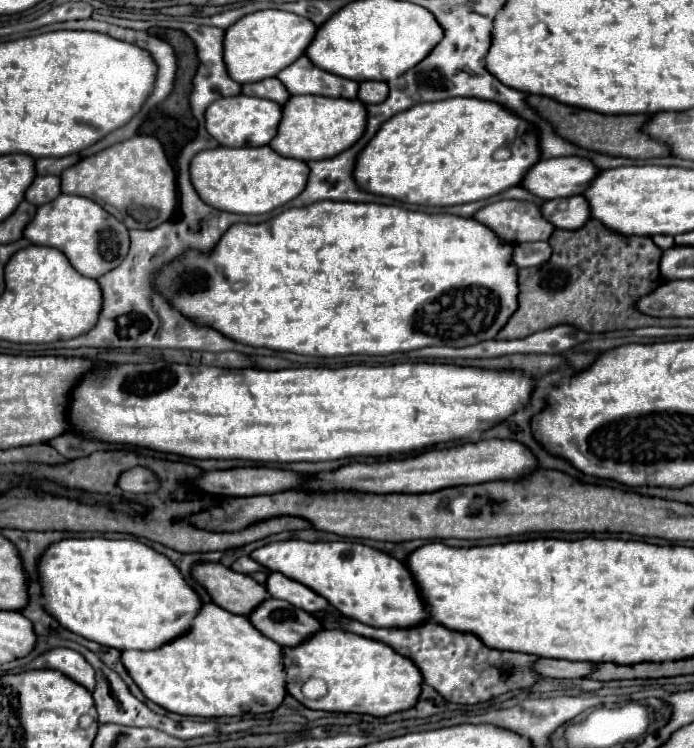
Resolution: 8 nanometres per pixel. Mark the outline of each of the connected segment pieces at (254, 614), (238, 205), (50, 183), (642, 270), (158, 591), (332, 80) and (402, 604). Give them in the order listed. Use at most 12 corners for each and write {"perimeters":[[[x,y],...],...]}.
{"perimeters":[[[265,599],[247,617],[281,647],[321,629],[311,613]],[[217,147],[191,161],[199,197],[239,215],[303,193],[305,161],[271,147]],[[37,177],[25,193],[33,205],[45,205],[61,195],[61,179]],[[591,219],[519,269],[497,339],[659,325],[663,251]],[[61,539],[43,609],[115,649],[183,635],[201,601],[135,539]],[[301,55],[277,75],[291,95],[357,99],[359,83]],[[351,541],[267,543],[251,557],[341,615],[425,621],[409,569]]]}

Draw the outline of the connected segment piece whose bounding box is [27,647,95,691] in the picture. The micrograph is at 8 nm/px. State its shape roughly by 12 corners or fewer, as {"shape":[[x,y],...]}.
{"shape":[[55,647],[27,663],[27,669],[57,669],[89,691],[95,671],[73,649]]}

